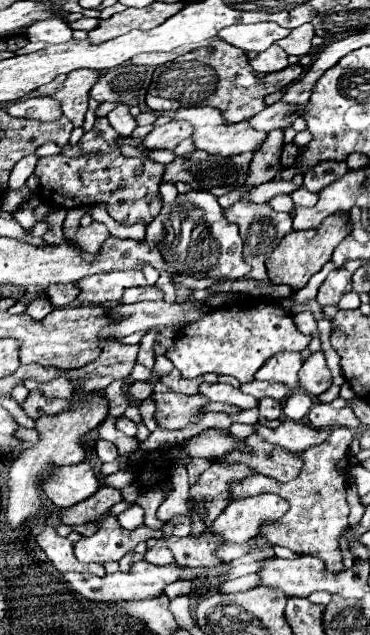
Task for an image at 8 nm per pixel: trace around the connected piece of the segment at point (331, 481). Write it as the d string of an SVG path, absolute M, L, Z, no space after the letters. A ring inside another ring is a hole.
M346 427L332 429L332 435L328 441L302 453L304 469L300 477L290 483L280 483L262 473L254 473L246 477L242 483L238 483L236 487L232 487L234 499L246 499L246 497L260 495L260 493L276 493L282 499L286 499L290 503L290 511L274 523L264 523L264 527L260 527L260 535L266 537L266 541L272 545L282 545L296 553L304 553L304 555L316 555L324 559L326 567L332 571L344 569L338 539L340 539L342 529L348 527L346 475L336 469L336 463L346 457L352 437L354 437L352 431Z

